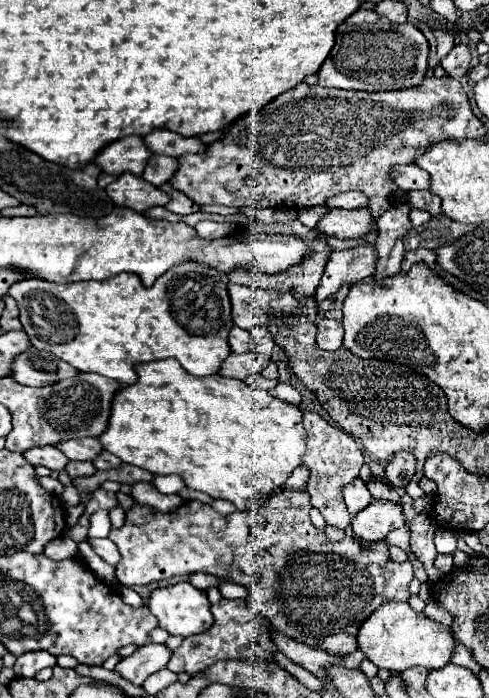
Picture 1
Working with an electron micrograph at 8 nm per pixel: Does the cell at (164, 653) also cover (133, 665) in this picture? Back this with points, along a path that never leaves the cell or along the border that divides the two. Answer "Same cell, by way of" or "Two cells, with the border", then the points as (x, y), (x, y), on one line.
Same cell, by way of (137, 661)

